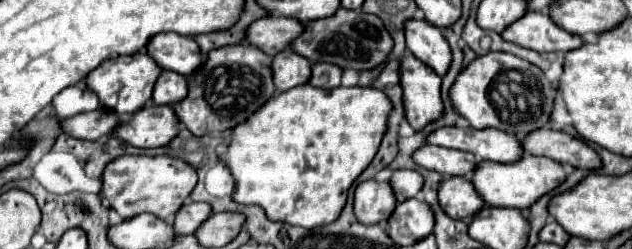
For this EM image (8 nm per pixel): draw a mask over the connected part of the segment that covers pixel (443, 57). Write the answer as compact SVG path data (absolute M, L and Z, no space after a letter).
M411 19L405 25L405 37L407 37L407 49L421 63L431 67L439 77L443 77L449 71L453 55L441 29L433 27L427 21Z

